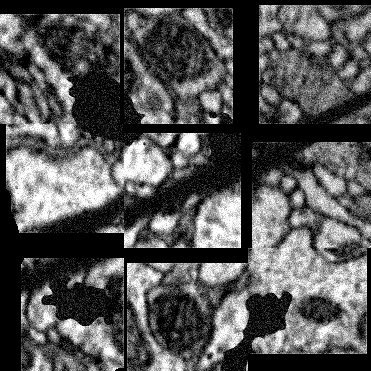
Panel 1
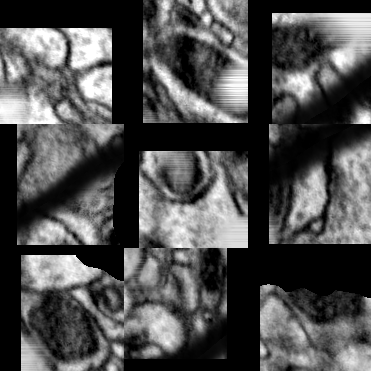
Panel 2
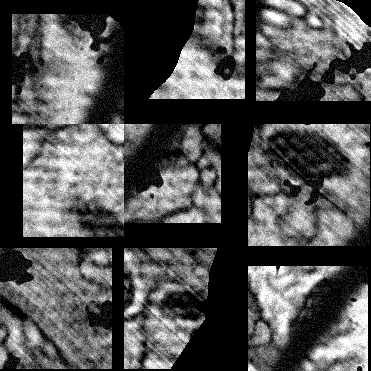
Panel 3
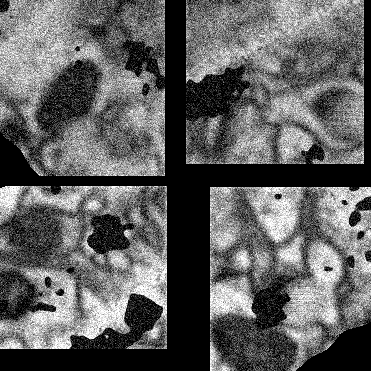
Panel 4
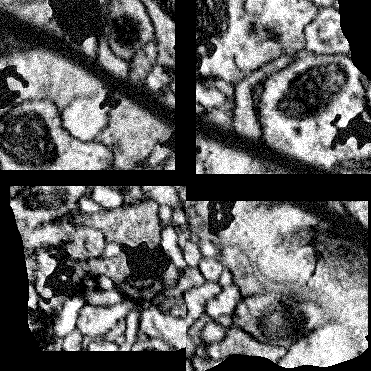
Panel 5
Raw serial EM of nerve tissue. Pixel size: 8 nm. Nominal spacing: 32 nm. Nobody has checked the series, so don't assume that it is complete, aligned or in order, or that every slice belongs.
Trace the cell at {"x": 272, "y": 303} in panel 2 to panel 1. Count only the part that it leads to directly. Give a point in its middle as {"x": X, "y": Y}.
{"x": 298, "y": 16}

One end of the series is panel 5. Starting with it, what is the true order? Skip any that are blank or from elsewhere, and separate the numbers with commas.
5, 4, 3, 1, 2

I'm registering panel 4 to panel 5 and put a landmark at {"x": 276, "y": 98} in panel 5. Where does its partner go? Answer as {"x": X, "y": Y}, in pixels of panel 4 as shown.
{"x": 98, "y": 81}

